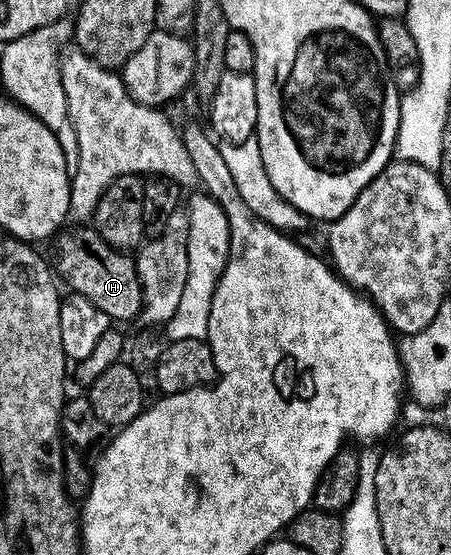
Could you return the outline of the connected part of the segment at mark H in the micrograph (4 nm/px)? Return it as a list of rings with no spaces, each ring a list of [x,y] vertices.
[[[72,228],[76,229],[70,230],[69,233],[61,232],[55,238],[57,241],[54,269],[59,280],[63,284],[65,281],[72,293],[90,299],[90,303],[94,303],[94,307],[98,307],[98,311],[106,311],[106,315],[113,322],[132,320],[135,322],[144,305],[135,260],[127,252],[115,249],[113,245],[102,240],[97,235],[95,228]]]

